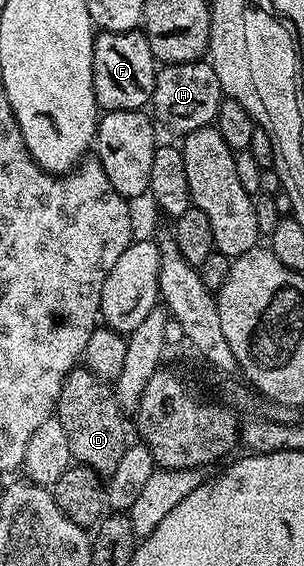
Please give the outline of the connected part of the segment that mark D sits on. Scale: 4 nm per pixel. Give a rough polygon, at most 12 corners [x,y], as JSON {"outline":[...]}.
{"outline":[[70,371],[54,417],[73,463],[118,468],[125,415],[114,389]]}

